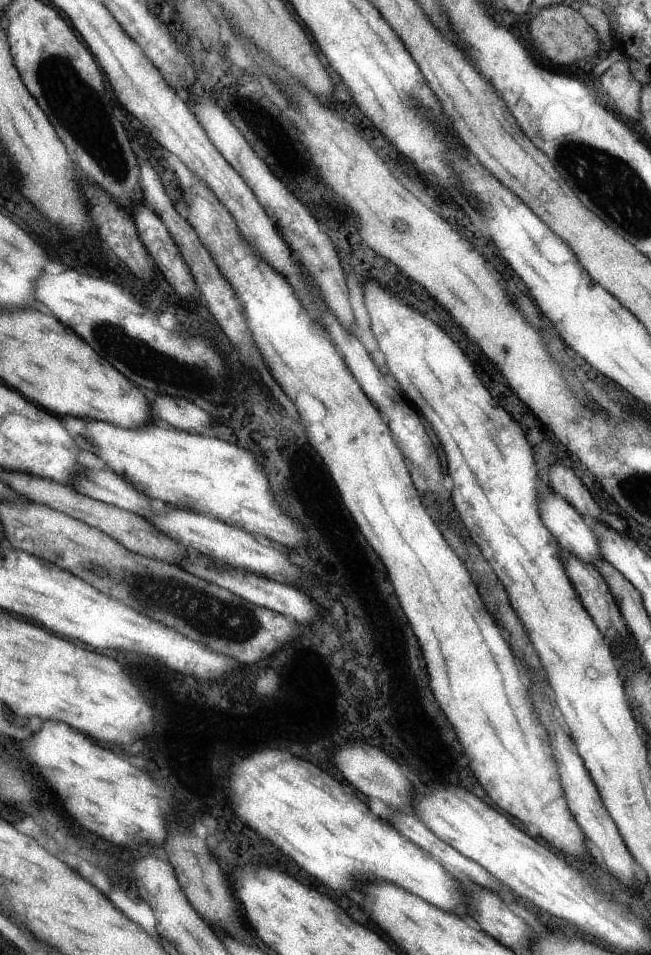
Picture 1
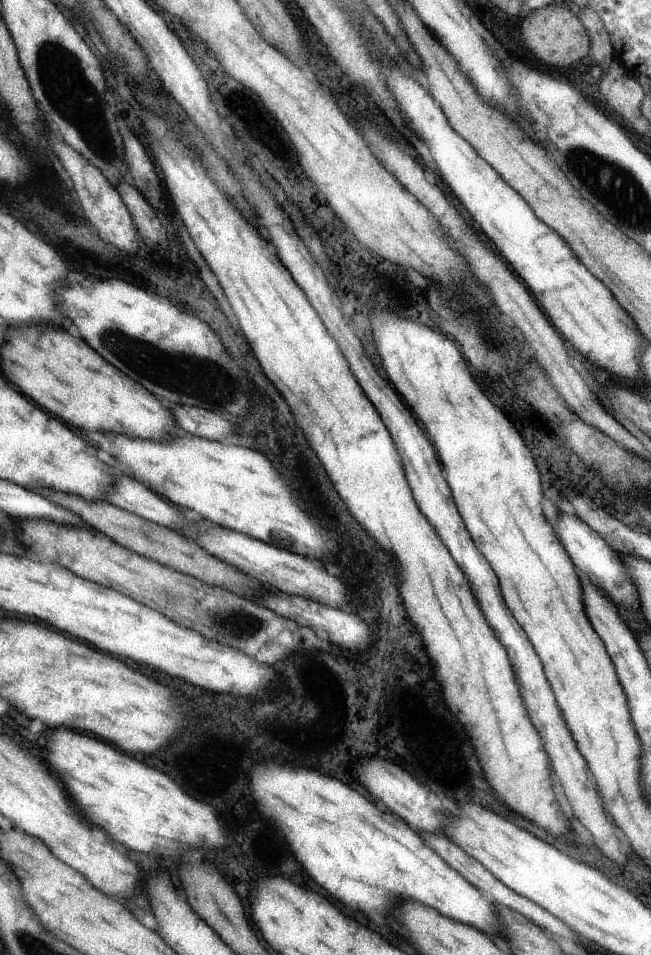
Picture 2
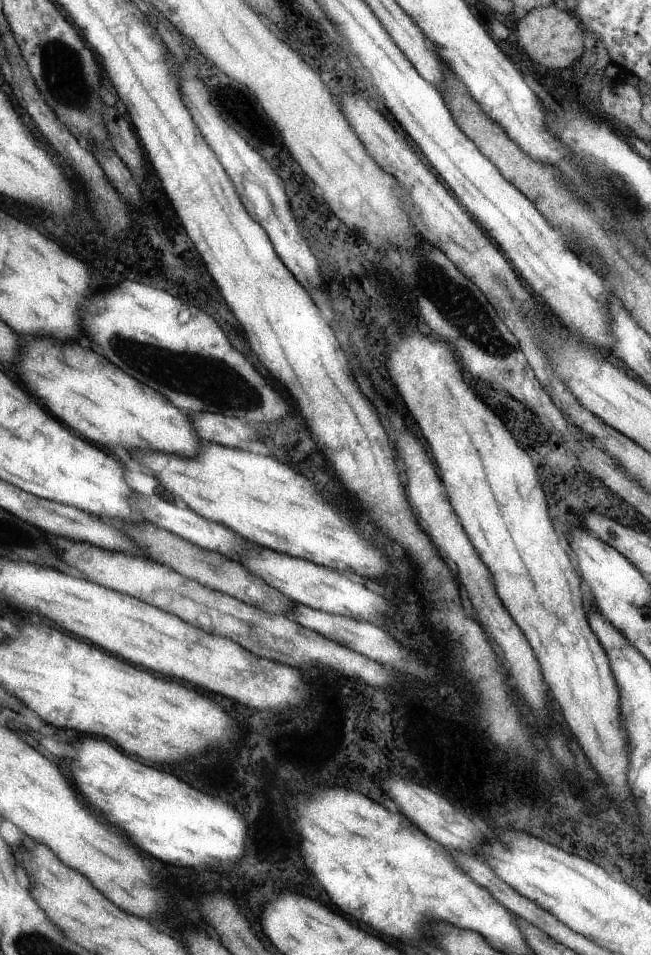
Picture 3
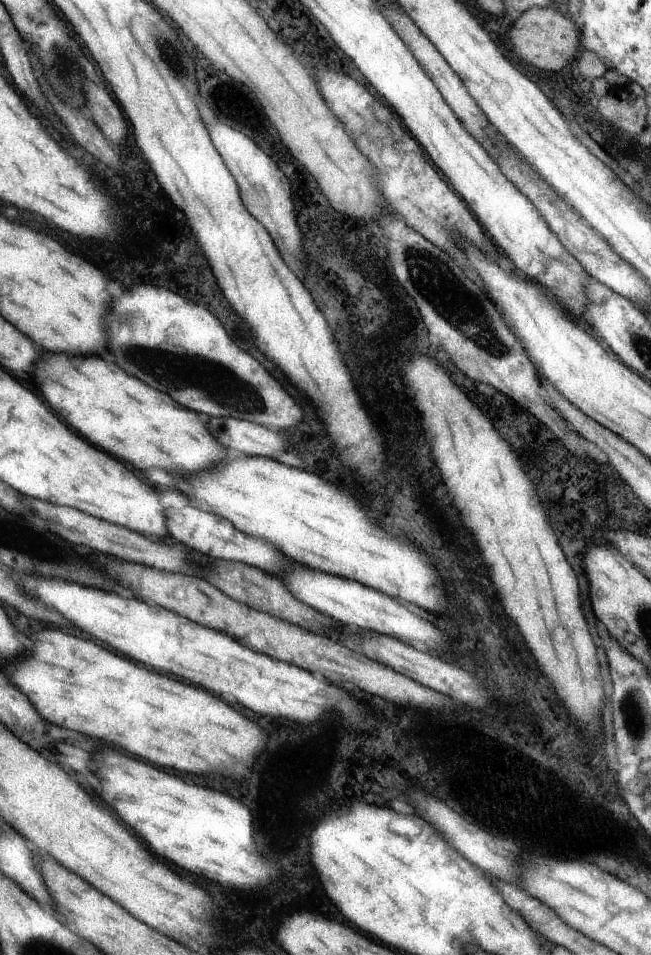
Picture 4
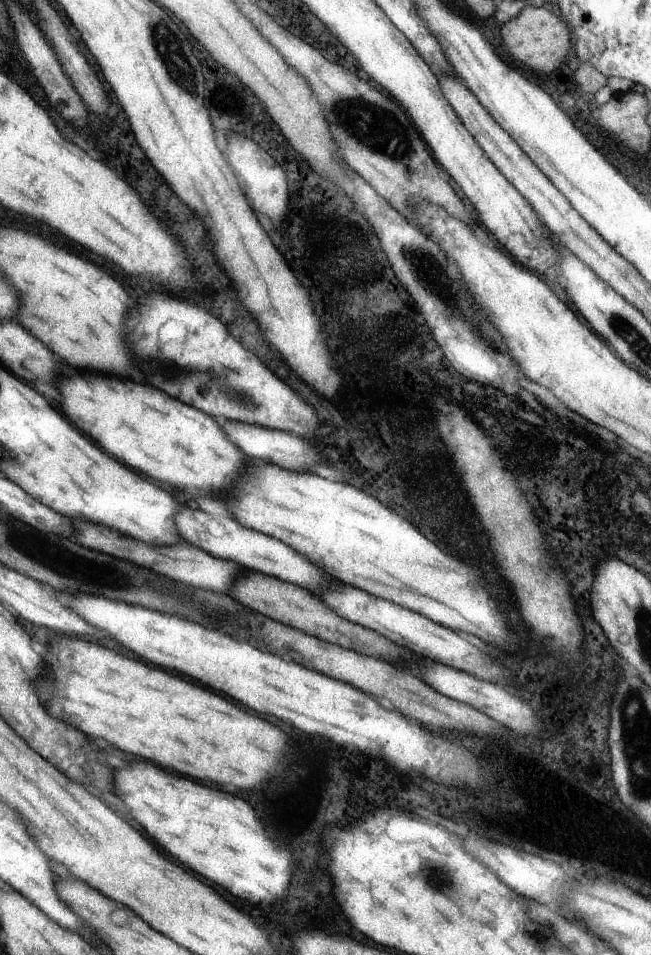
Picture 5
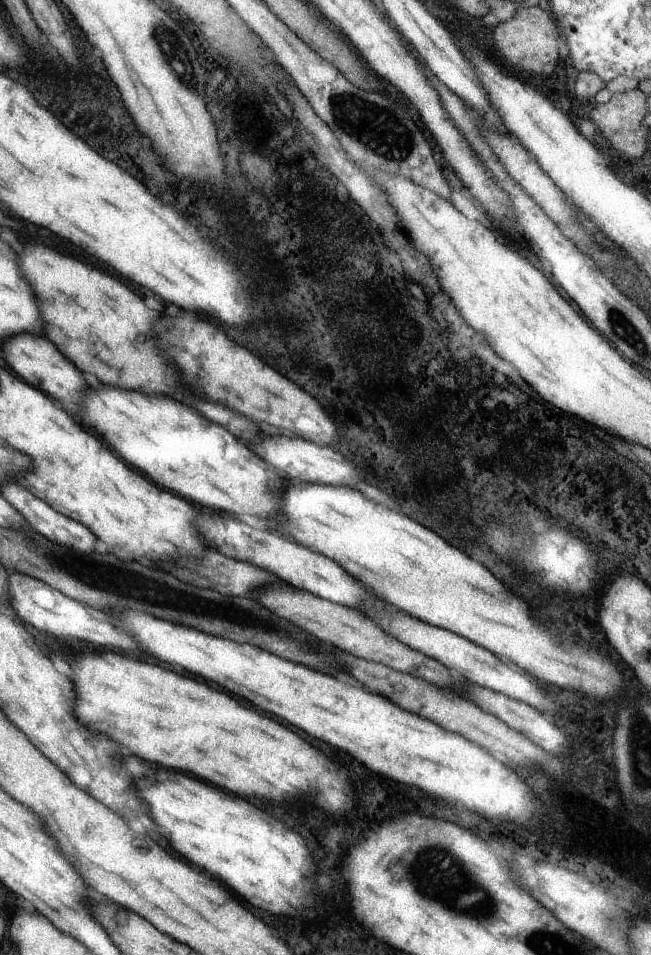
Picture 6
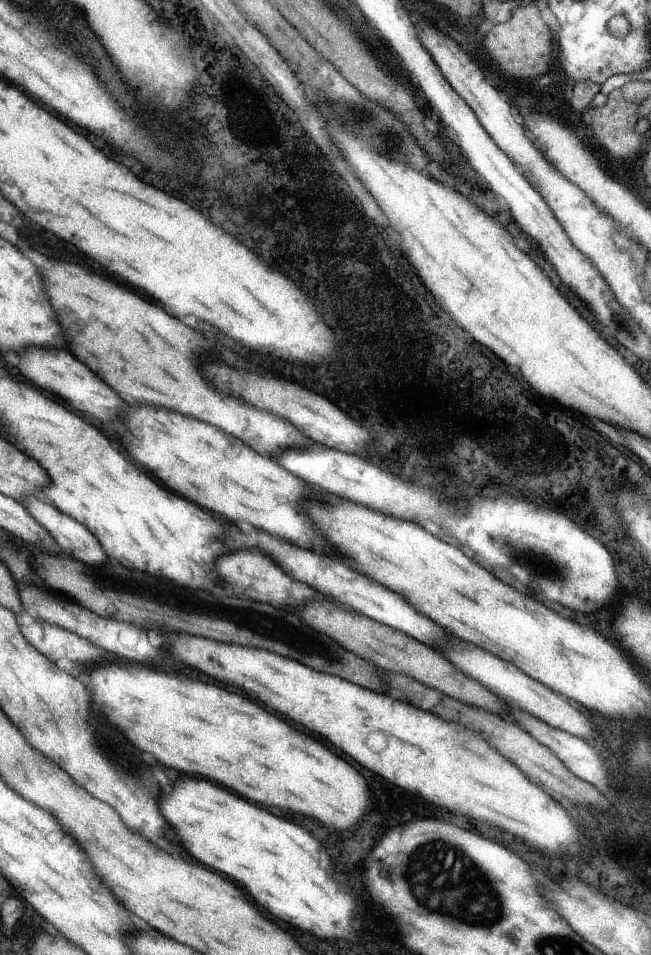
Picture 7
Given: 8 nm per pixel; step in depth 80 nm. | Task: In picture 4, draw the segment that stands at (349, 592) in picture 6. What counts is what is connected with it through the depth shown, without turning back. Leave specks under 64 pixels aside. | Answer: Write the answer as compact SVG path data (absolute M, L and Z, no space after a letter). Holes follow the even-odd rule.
M186 506L186 508L168 508L168 526L172 526L172 536L186 544L188 548L194 548L202 554L208 554L212 558L224 558L224 560L236 560L236 562L244 562L250 566L256 566L260 570L268 570L270 574L282 570L282 566L286 564L286 558L282 558L282 554L270 546L264 540L256 540L252 536L246 536L242 532L236 532L236 528L226 522L224 518L212 516L212 514L204 514L200 510L196 510L194 506Z

